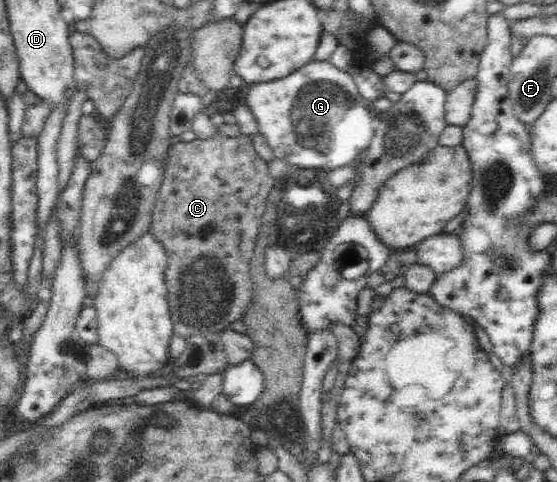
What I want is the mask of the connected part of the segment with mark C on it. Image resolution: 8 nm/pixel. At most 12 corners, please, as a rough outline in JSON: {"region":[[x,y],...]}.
{"region":[[249,136],[175,139],[150,232],[175,335],[244,316],[276,180]]}

